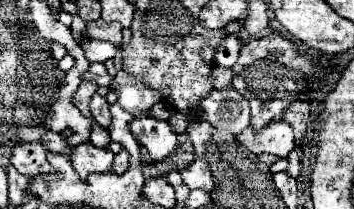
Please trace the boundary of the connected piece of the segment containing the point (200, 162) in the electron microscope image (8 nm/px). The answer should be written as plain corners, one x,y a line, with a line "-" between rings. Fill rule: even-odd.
198,154
192,166
182,170
182,180
186,182
188,188
202,188
202,190
212,190
214,188
214,178
208,166
208,158
204,154

